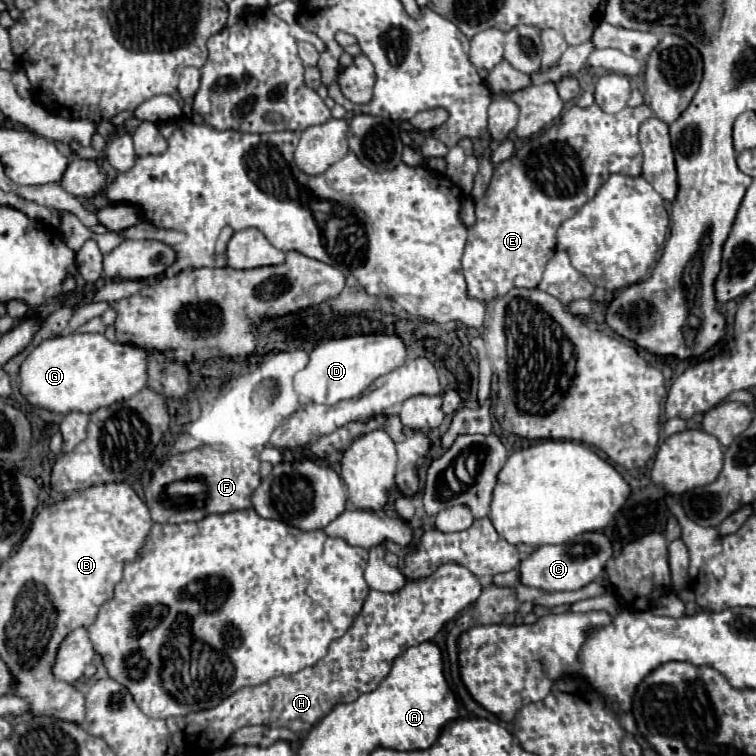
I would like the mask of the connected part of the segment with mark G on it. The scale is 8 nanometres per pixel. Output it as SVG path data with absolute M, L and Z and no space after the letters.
M73 333L65 337L51 337L37 345L19 369L19 391L35 407L65 415L65 413L93 413L101 407L109 407L117 401L133 397L147 385L147 353L133 345L111 343L101 333Z

